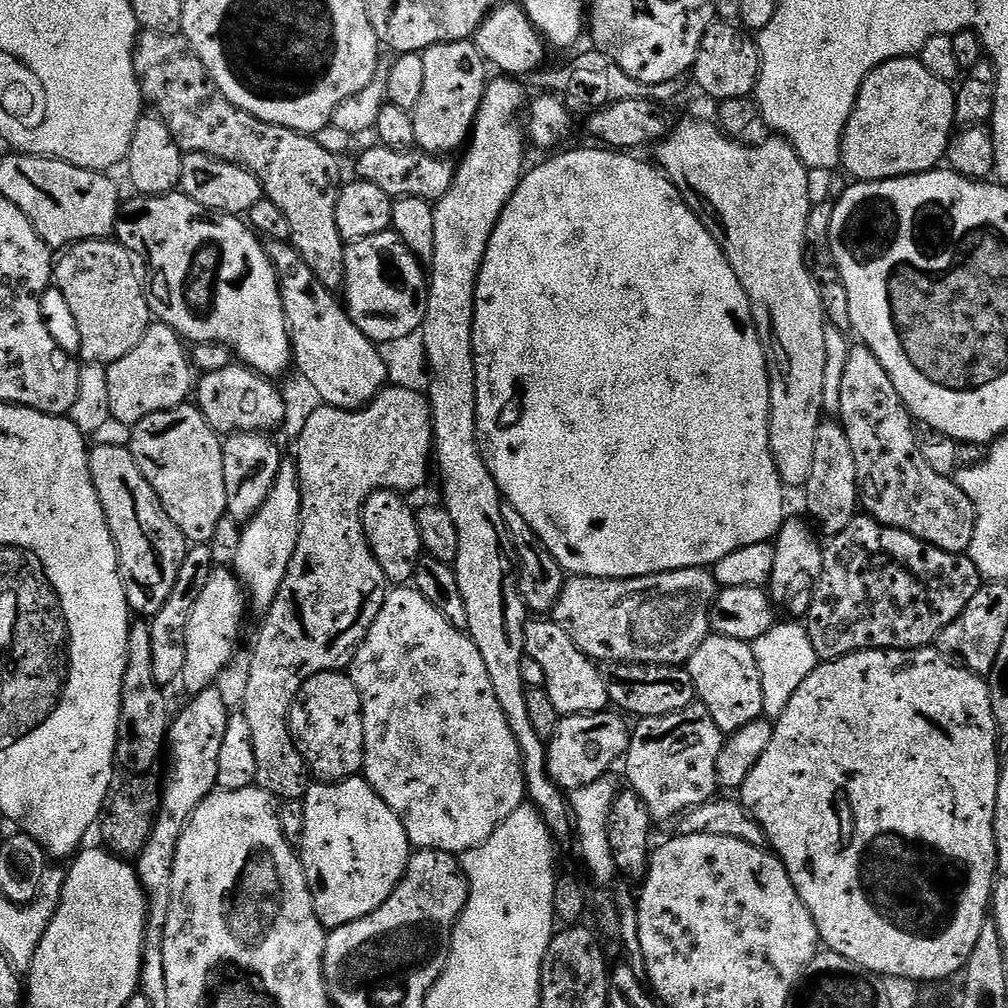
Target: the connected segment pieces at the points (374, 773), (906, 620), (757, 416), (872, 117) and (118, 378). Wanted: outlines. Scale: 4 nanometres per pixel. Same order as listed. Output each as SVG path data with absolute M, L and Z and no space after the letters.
M396 586L389 591L374 626L370 626L362 646L352 660L350 675L354 686L358 686L358 694L362 698L362 710L364 711L363 779L367 780L370 787L383 798L386 806L390 806L390 810L398 814L408 835L408 843L413 849L429 848L453 854L463 854L474 850L485 844L494 834L494 830L498 830L498 826L502 826L502 822L506 822L506 818L510 818L510 814L514 814L514 810L518 810L518 806L525 803L524 759L514 736L514 730L498 702L494 692L494 682L490 680L486 662L478 646L472 641L467 631L454 627L415 586Z
M857 514L846 530L827 541L826 548L824 575L806 615L808 637L817 657L824 662L870 648L915 650L935 645L940 631L960 617L982 586L978 566L967 554L947 552L914 538L914 534L879 524L867 514Z
M600 146L592 147L596 148L576 148L573 152L561 151L556 154L561 154L561 156L538 165L533 172L532 169L525 171L523 180L516 187L516 193L510 198L508 205L505 206L504 213L500 216L498 226L488 243L476 287L476 395L481 401L489 400L492 403L492 408L482 406L477 409L482 447L486 453L488 468L492 472L492 477L496 479L500 495L506 501L507 507L518 510L518 514L522 514L522 518L530 526L533 537L544 543L543 551L550 553L565 573L572 576L593 576L603 580L633 580L639 576L657 576L663 572L677 572L687 568L711 569L719 560L726 558L726 554L734 554L734 550L775 541L786 519L786 512L784 512L786 485L778 474L778 466L770 442L772 378L768 370L768 353L764 350L762 332L752 312L750 298L742 282L738 282L738 274L734 274L726 254L721 250L720 241L712 235L712 231L697 216L693 208L689 208L681 199L679 190L672 185L671 180L659 167L635 160L632 157L635 155L625 154L620 150L605 150Z
M919 58L891 60L879 64L864 80L856 106L844 131L842 168L856 182L869 180L897 180L900 176L917 176L919 172L931 172L939 160L945 159L956 124L956 93L949 81L938 78L922 66Z
M156 322L130 354L107 365L111 419L135 426L150 418L150 414L185 403L194 392L194 365L189 349L184 347L185 341L171 326Z

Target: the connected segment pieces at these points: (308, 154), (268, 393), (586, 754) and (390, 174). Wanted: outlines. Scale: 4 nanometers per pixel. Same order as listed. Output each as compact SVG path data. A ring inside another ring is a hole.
M141 31L135 54L136 81L140 84L140 94L145 105L153 104L164 125L170 130L181 153L197 152L225 160L231 164L239 164L247 168L260 179L264 195L290 221L296 248L302 254L306 266L314 270L318 282L333 290L344 286L344 249L346 242L338 230L338 198L342 187L340 180L340 164L336 156L328 148L319 144L319 139L303 132L295 132L289 128L279 128L273 124L254 118L241 108L235 108L208 76L206 66L196 56L192 45L180 34L166 32Z
M234 362L222 370L205 372L199 377L194 400L200 413L217 434L263 432L276 428L288 416L288 404L269 377L252 371L243 363Z
M605 710L591 712L585 716L565 716L561 719L556 733L547 741L548 777L561 790L585 788L605 779L616 764L616 759L628 751L630 724L619 711Z
M379 142L373 144L373 148L368 148L361 154L360 161L356 164L355 175L359 179L378 186L378 190L386 190L388 196L393 198L409 196L435 202L443 198L446 190L452 188L454 164L451 164L451 159L431 156L428 152L419 150L410 152L390 150Z

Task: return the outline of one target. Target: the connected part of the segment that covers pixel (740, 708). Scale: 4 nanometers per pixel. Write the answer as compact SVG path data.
M710 634L694 650L694 654L686 662L686 671L692 675L699 703L703 705L708 717L715 722L721 732L731 734L742 730L750 722L764 716L764 699L762 698L762 678L758 670L758 662L754 658L752 644L742 642L738 638L726 638Z

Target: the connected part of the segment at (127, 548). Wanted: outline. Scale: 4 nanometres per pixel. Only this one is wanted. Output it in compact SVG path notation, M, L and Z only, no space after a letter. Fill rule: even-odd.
M96 444L91 449L92 479L96 482L98 498L104 504L104 513L108 515L108 525L112 527L112 536L116 539L116 548L120 552L120 566L127 580L128 606L137 617L156 616L168 599L174 594L182 566L188 557L189 542L178 530L166 512L154 486L146 478L134 458L131 447Z

